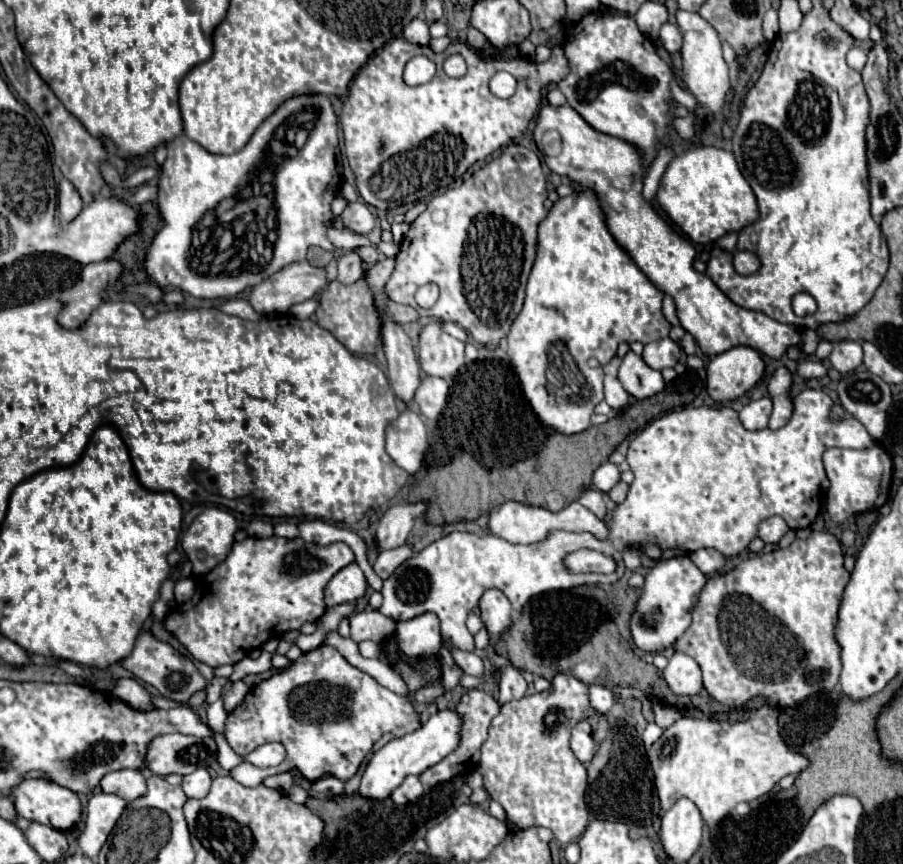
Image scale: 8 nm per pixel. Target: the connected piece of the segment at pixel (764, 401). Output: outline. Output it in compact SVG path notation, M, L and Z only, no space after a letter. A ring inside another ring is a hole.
M762 397L744 405L744 409L740 411L740 421L746 429L764 429L768 425L770 413L772 413L772 399Z

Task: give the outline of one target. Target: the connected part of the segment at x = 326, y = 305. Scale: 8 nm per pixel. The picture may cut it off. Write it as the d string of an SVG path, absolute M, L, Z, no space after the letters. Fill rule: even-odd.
M380 259L376 265L368 267L366 273L352 285L340 285L338 281L330 281L328 287L320 293L320 307L316 309L316 321L324 329L330 329L334 337L356 355L372 355L380 345L382 331L382 311L376 305L376 295L382 293L390 273L394 269L394 259Z

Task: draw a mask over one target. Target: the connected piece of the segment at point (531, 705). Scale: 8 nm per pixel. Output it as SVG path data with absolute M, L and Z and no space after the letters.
M558 673L548 691L528 695L522 701L504 703L500 713L492 719L488 739L482 745L478 773L484 777L484 787L490 797L504 807L508 821L514 823L518 829L546 827L564 845L576 841L586 829L590 822L590 812L584 797L588 777L586 767L582 767L582 763L570 749L570 731L580 719L590 713L588 685L572 675Z

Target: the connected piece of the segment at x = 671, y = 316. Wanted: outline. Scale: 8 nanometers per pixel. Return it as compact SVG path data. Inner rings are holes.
M664 295L664 307L662 307L662 311L664 311L664 317L666 317L672 325L680 325L678 315L676 315L676 307L674 307L674 301L672 301L670 295Z

